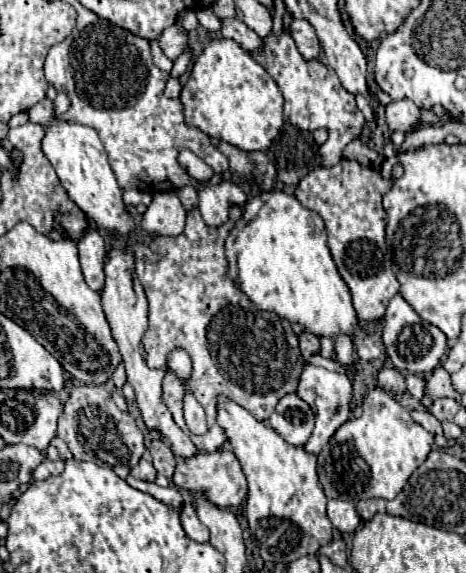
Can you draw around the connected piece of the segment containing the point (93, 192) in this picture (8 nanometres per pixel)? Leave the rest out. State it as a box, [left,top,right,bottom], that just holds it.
[28,99,134,239]

